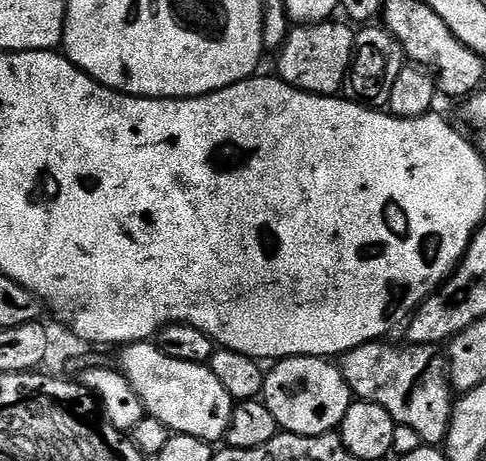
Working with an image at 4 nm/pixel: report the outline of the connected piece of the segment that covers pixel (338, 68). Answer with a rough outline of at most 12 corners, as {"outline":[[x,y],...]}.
{"outline":[[337,19],[290,28],[276,76],[318,97],[347,85],[355,40]]}

